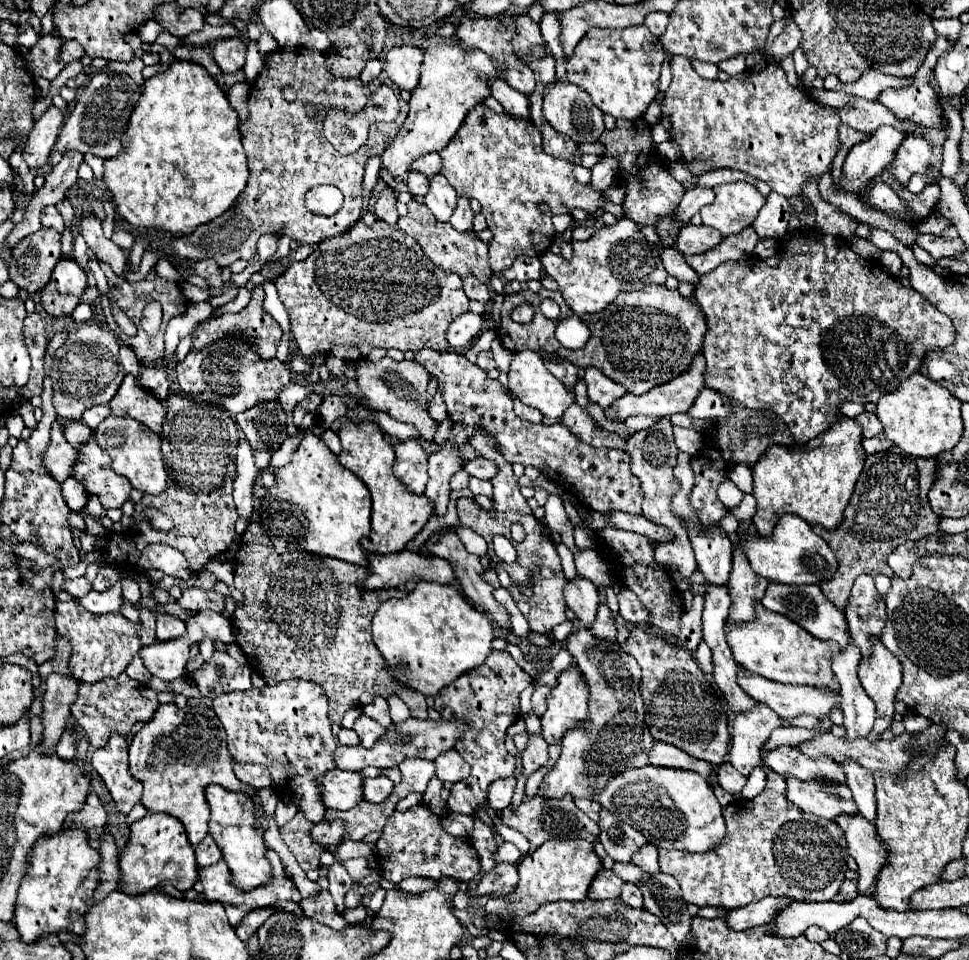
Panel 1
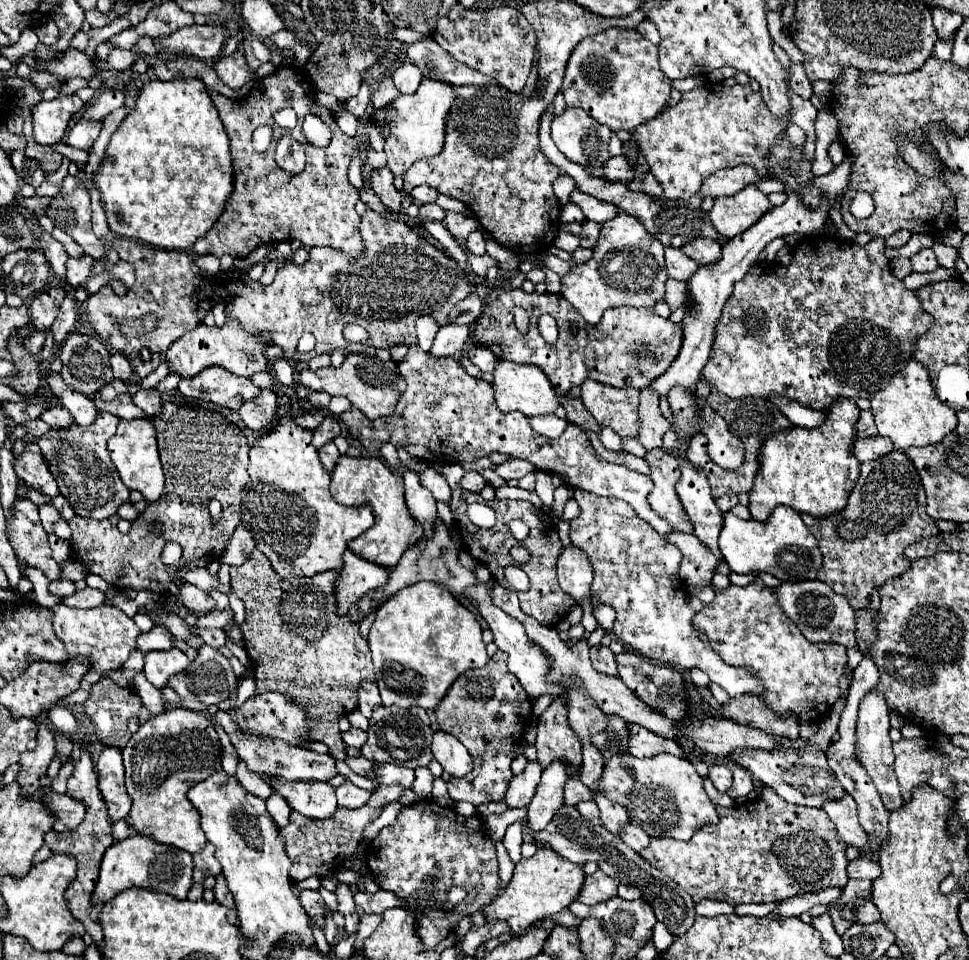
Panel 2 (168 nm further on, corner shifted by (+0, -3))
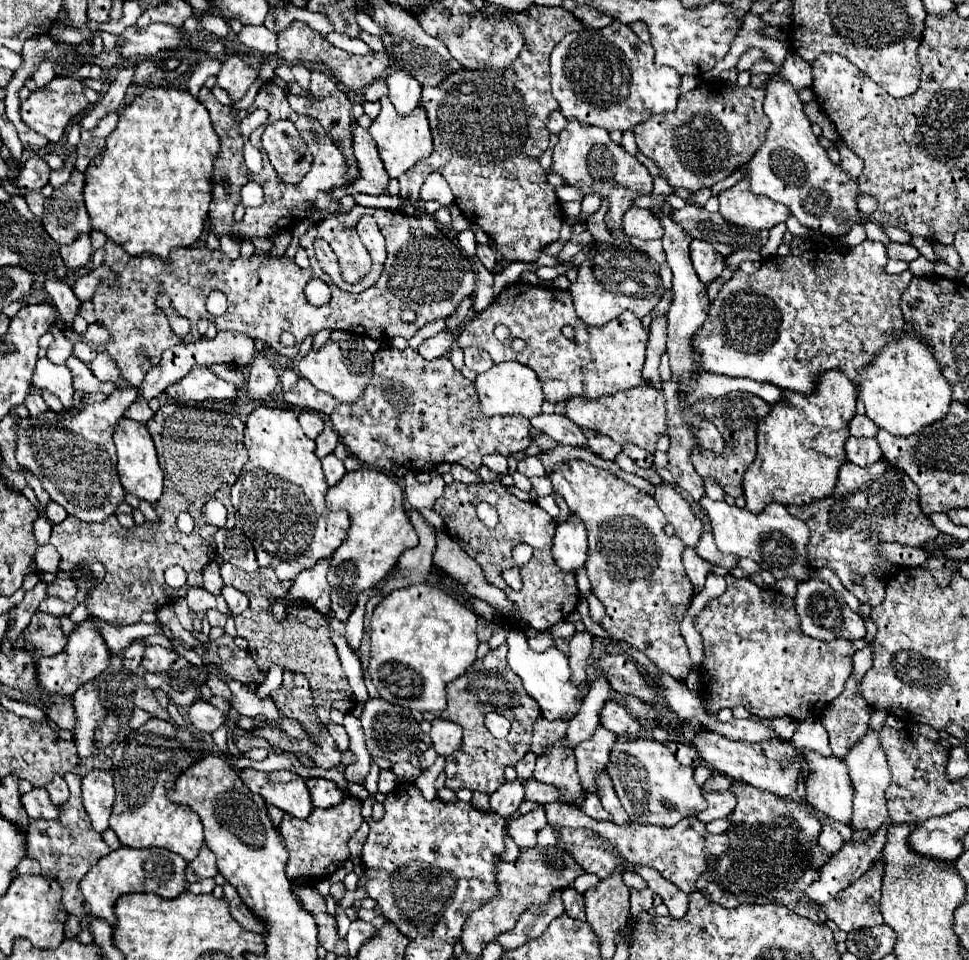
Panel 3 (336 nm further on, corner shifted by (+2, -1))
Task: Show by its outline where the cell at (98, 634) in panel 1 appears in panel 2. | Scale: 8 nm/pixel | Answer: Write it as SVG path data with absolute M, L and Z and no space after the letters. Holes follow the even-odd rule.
M55 604L53 612L55 612L53 616L55 634L65 644L69 656L91 658L91 668L97 672L119 670L129 658L129 652L135 648L137 636L141 634L137 624L127 614L123 614L119 608L113 608L113 606L77 610L77 608L69 608L63 604Z

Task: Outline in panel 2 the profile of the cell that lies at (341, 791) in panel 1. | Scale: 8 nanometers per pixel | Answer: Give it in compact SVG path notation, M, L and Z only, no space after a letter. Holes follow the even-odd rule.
M263 774L269 786L279 792L291 810L307 818L329 818L337 810L335 788L327 782L299 782Z

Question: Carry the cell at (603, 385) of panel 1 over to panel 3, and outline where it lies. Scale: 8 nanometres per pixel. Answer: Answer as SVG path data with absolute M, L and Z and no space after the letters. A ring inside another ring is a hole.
M633 386L629 390L621 390L613 396L601 396L597 400L585 400L583 396L567 400L565 416L573 420L581 428L597 430L617 444L635 444L647 452L655 452L655 444L659 434L667 430L665 424L665 400L663 394L657 392L653 386Z

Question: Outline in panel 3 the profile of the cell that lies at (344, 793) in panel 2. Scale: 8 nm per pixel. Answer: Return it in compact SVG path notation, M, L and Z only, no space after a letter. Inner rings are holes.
M309 778L307 780L313 804L317 808L331 808L337 802L341 802L345 796L349 796L349 792L341 790L333 780L325 780L325 778Z

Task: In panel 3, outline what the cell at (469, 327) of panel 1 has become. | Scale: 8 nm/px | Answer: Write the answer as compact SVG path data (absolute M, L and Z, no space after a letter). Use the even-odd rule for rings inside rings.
M443 330L439 334L435 334L433 338L425 340L421 346L419 346L419 354L425 358L425 360L435 360L435 358L441 358L441 356L447 356L451 352L455 344L455 332L449 332L449 330Z

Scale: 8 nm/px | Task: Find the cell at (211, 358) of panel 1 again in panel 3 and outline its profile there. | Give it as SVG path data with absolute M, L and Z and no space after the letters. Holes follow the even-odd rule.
M207 366L193 368L183 380L171 384L165 390L173 400L233 400L237 396L237 386L221 380Z

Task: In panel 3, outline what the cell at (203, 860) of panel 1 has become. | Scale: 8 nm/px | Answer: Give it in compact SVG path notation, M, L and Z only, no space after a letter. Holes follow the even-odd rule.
M201 848L197 858L193 862L189 862L189 870L187 870L187 880L189 882L199 882L203 878L213 878L217 874L217 858L213 856L213 852L209 848Z

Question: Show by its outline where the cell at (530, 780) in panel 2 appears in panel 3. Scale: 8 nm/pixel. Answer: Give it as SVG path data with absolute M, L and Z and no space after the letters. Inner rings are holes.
M525 778L505 780L501 784L501 788L497 788L497 792L489 794L491 810L507 820L519 808L519 804L525 800L525 784L527 784Z

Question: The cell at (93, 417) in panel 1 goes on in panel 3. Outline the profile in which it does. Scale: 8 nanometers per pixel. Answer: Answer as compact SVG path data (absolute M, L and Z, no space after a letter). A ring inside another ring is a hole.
M39 358L35 372L33 372L33 384L39 388L47 388L49 392L57 394L59 400L67 410L73 408L73 374L65 364L53 364L49 358Z

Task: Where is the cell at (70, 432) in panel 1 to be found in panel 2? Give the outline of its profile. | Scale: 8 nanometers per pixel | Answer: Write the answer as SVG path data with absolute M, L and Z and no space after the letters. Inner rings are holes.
M51 406L41 414L41 420L47 422L51 428L63 428L69 424L75 424L71 414L67 410L63 410L63 406Z

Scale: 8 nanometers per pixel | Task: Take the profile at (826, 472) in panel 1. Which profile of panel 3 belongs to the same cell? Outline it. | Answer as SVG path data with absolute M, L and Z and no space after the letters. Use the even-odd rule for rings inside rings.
M825 372L817 380L817 392L813 396L797 396L795 392L785 392L785 398L771 408L771 412L761 420L757 428L757 456L755 462L745 472L743 490L747 500L747 510L753 514L763 512L771 502L789 504L811 504L813 500L821 500L821 496L829 496L833 492L833 484L837 484L837 468L847 462L845 458L845 440L849 434L849 420L855 416L855 398L857 390L841 372Z

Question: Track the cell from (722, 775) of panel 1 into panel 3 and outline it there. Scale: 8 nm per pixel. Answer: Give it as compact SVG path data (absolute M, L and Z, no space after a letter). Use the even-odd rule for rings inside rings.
M713 772L713 776L703 784L703 792L711 792L711 790L729 790L731 780L721 774L721 772Z

